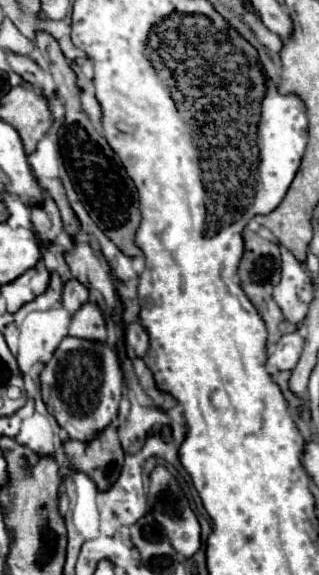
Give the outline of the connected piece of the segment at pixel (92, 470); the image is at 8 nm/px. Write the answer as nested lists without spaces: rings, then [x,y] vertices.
[[[108,425],[94,439],[82,445],[82,441],[68,439],[64,441],[64,451],[72,465],[88,473],[98,489],[108,489],[120,475],[124,463],[124,451],[118,441],[114,425]]]

